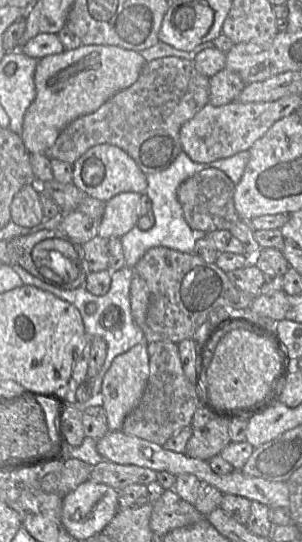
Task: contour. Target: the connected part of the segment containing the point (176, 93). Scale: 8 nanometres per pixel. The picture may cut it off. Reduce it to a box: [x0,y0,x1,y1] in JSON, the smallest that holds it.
[45,56,209,175]

